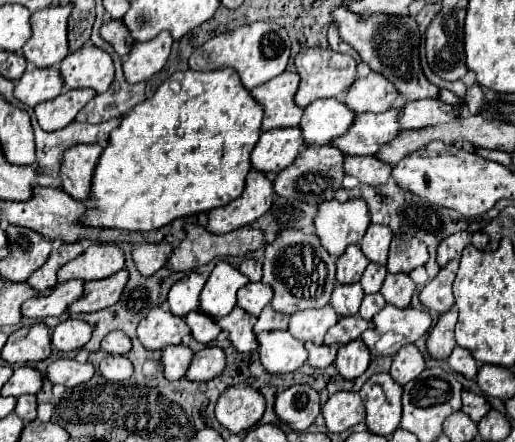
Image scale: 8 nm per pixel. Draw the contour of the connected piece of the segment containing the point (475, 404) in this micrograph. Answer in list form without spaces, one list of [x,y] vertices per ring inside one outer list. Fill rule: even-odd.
[[[463,391],[463,407],[461,407],[461,411],[467,413],[475,423],[481,421],[481,417],[489,409],[491,409],[491,405],[483,395],[477,395],[477,393],[471,393],[471,391]]]

